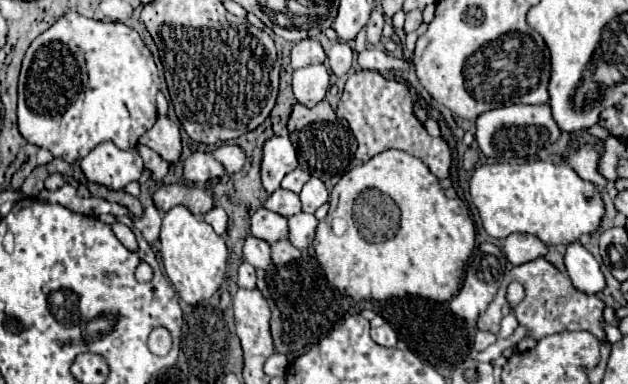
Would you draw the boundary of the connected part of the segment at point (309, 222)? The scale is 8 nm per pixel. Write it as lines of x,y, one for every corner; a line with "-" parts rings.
298,213
292,215
288,219
288,227
290,227
290,241
298,247
298,249
308,249
314,241
314,233
318,227
318,219
310,213

